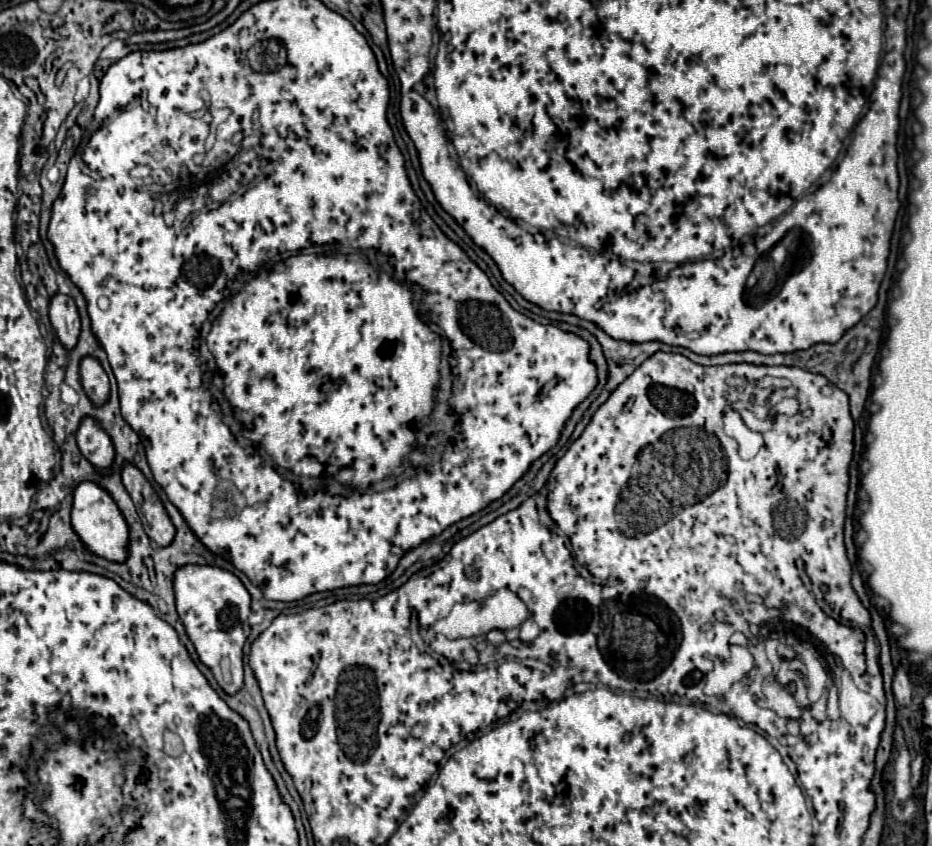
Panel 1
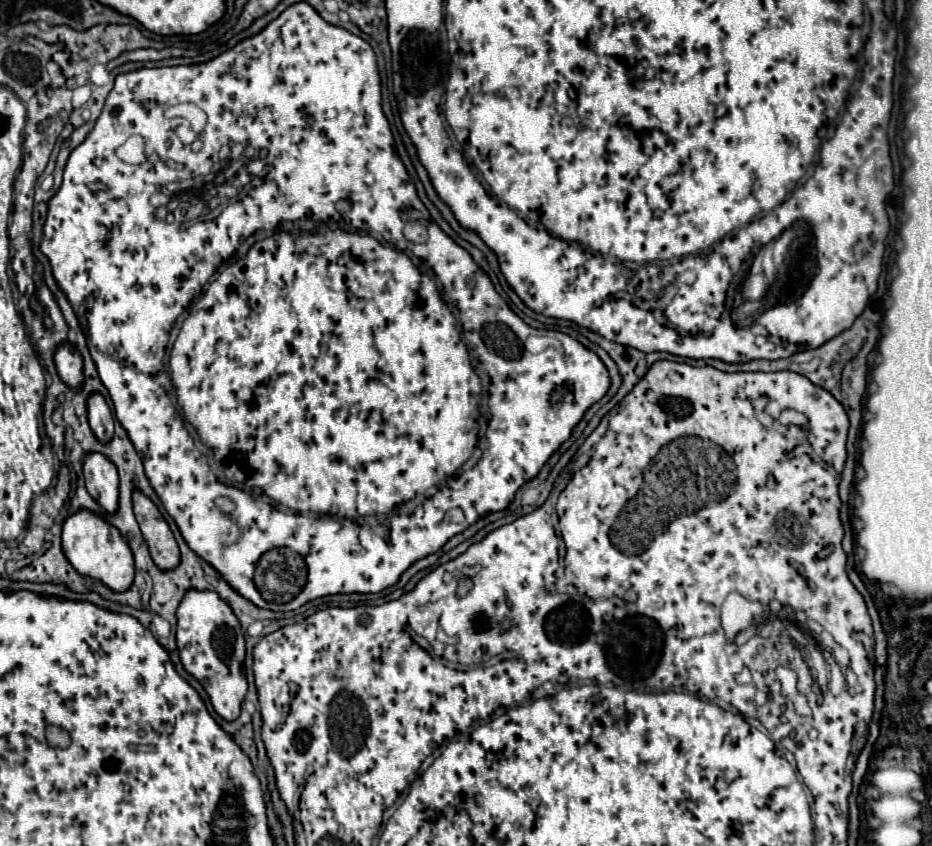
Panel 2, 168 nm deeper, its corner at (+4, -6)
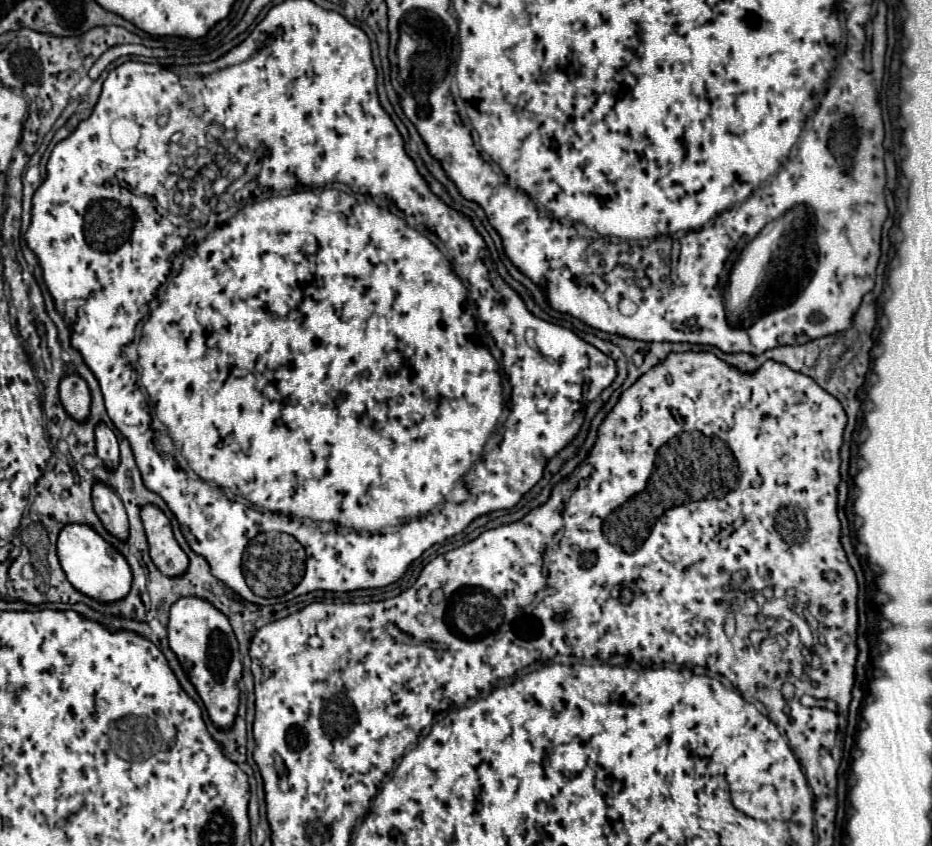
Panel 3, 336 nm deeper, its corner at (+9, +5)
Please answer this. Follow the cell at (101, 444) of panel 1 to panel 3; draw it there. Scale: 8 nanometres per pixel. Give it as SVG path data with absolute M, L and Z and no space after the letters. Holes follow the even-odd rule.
M95 481L93 485L93 507L95 513L99 515L99 519L103 521L105 529L109 533L113 533L119 539L125 539L129 533L127 529L127 513L123 509L121 499L117 497L115 489L109 487L103 481Z

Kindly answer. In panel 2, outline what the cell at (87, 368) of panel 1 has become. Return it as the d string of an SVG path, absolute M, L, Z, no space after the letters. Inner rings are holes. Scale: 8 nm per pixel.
M92 394L88 400L88 420L96 438L106 444L114 438L114 420L106 400L100 394Z

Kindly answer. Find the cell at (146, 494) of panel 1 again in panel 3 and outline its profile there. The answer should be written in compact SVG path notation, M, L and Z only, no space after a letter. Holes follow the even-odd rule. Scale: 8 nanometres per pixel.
M149 503L141 507L141 521L149 541L149 555L155 567L169 577L177 577L185 573L189 559L179 547L179 543L175 541L171 523L165 517L165 513L157 505Z

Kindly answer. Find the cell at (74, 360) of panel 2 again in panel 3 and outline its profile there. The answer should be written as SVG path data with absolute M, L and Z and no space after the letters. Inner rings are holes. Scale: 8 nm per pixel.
M65 373L59 383L59 395L61 395L61 403L63 403L65 411L73 419L83 421L89 415L91 395L89 395L89 387L81 375Z

